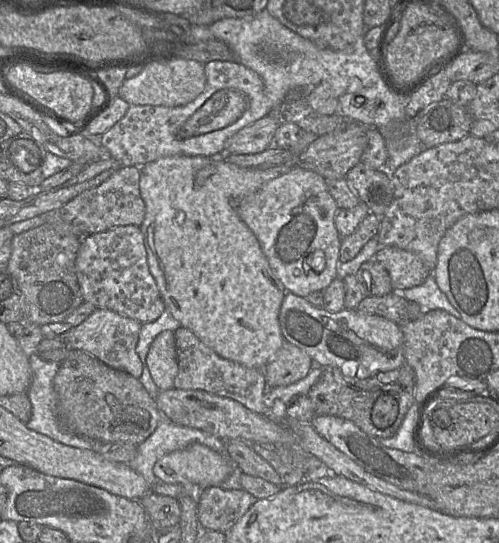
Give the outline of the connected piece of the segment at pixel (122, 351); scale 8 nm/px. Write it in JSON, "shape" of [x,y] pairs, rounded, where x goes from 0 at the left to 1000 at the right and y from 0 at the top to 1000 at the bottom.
{"shape":[[[192,569],[154,602],[144,602],[130,624],[140,645],[180,650],[214,674],[253,685],[273,698],[285,691],[285,667],[273,648],[273,635],[285,597],[218,569]]]}

